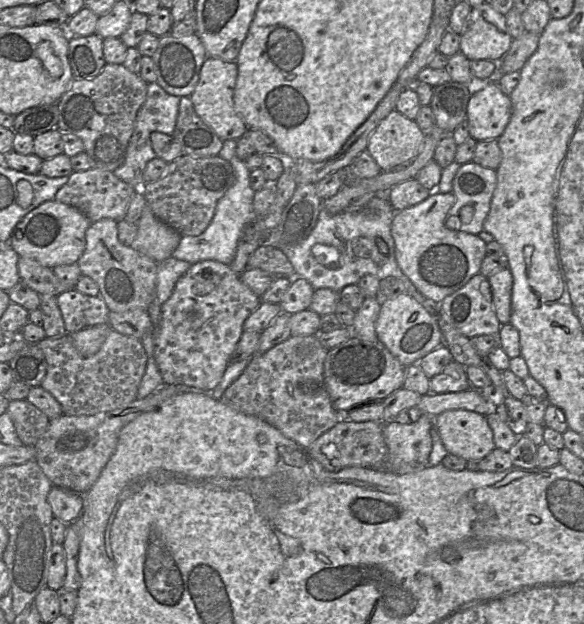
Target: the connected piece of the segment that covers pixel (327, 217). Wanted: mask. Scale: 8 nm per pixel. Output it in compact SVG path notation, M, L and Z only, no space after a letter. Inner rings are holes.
M391 208L386 215L368 215L364 209L361 211L347 211L339 214L330 214L325 209L320 210L315 227L309 236L301 243L293 246L280 246L280 250L291 262L295 277L301 277L307 280L314 290L329 288L333 291L340 292L345 286L357 284L359 279L364 275L370 274L379 280L385 277L396 277L404 282L406 293L411 295L428 311L433 312L437 318L437 307L439 305L429 302L403 274L395 259L394 241L391 235L391 223L395 210ZM376 238L382 238L387 244L388 252L385 255L376 246Z

